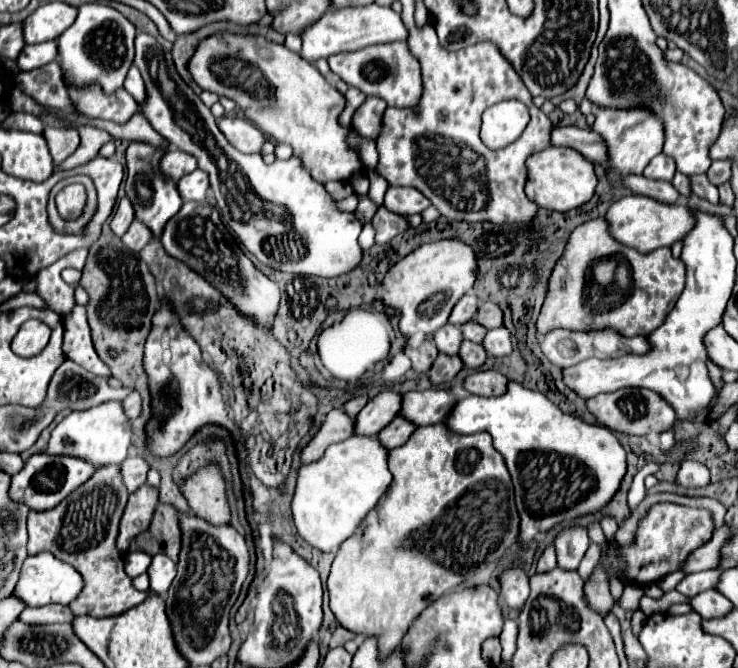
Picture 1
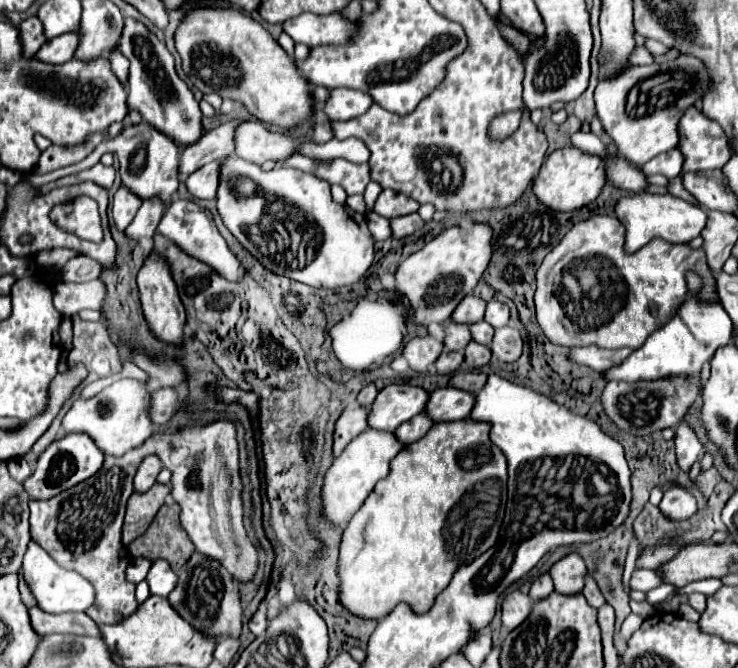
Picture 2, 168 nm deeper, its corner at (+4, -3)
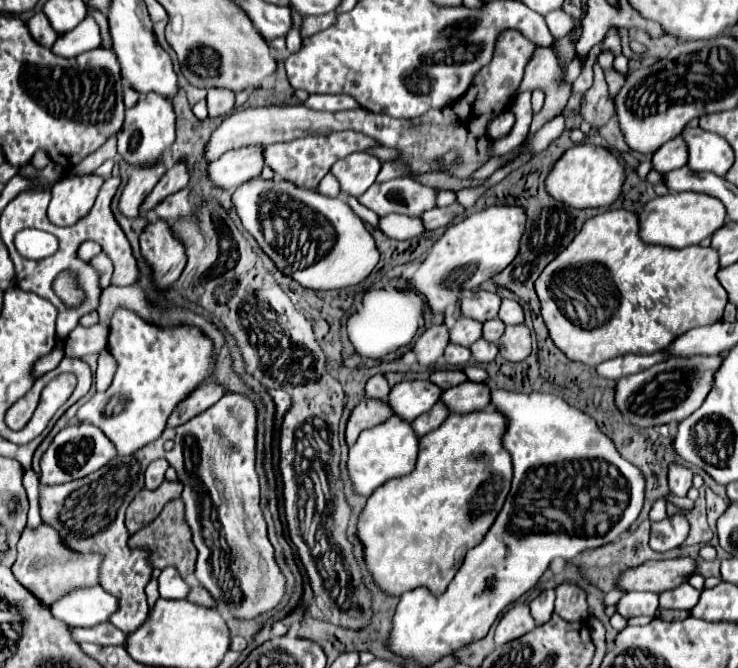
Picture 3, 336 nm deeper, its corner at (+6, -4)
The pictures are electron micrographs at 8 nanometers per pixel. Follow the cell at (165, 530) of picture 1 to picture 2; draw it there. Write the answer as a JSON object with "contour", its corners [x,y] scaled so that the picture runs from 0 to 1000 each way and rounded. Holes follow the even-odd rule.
{"contour":[[[222,753],[201,795],[173,816],[176,831],[198,834],[203,840],[225,837],[241,858],[263,828],[263,816],[247,792],[241,771],[244,759],[238,753]]]}

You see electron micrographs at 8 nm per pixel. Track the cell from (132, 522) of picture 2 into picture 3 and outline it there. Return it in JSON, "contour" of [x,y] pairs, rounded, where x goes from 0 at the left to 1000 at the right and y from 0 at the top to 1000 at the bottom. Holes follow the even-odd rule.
{"contour":[[[222,719],[220,728],[214,728],[211,734],[192,731],[171,763],[173,796],[184,799],[195,787],[201,787],[217,769],[222,754],[236,749],[236,746],[244,746],[244,740],[247,740],[247,725],[244,722],[228,722],[228,719]]]}

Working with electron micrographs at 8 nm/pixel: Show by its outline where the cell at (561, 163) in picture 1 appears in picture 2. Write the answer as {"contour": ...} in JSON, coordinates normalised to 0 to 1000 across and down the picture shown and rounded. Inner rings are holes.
{"contour":[[[764,220],[740,235],[729,265],[724,268],[726,295],[751,316],[778,316],[802,304],[821,274],[821,247],[810,232],[797,232],[780,220]]]}

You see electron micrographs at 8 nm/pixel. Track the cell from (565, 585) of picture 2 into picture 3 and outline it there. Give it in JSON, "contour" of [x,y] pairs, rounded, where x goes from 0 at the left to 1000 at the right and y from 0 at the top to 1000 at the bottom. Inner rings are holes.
{"contour":[[[762,871],[753,880],[753,919],[759,919],[764,928],[772,931],[778,928],[794,931],[799,922],[794,886],[778,871]]]}

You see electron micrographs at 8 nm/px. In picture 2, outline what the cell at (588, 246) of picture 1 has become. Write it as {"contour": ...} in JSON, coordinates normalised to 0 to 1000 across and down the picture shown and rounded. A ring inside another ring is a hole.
{"contour":[[[805,322],[780,334],[772,349],[767,349],[767,355],[740,382],[726,409],[729,433],[724,440],[724,454],[729,484],[748,513],[767,519],[808,516],[813,522],[864,522],[878,507],[878,501],[900,490],[932,448],[932,406],[940,406],[951,415],[954,427],[949,443],[973,451],[967,412],[958,397],[954,373],[938,373],[935,367],[913,367],[900,358],[883,358],[862,379],[848,379],[846,352],[848,343],[835,322]]]}

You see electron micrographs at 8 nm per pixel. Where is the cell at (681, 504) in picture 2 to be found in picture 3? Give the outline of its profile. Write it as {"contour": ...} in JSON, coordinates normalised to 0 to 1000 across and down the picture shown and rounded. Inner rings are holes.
{"contour":[[[919,766],[913,772],[902,772],[894,781],[883,781],[883,799],[881,799],[881,817],[892,826],[916,820],[927,814],[932,802],[935,784],[927,766]]]}

